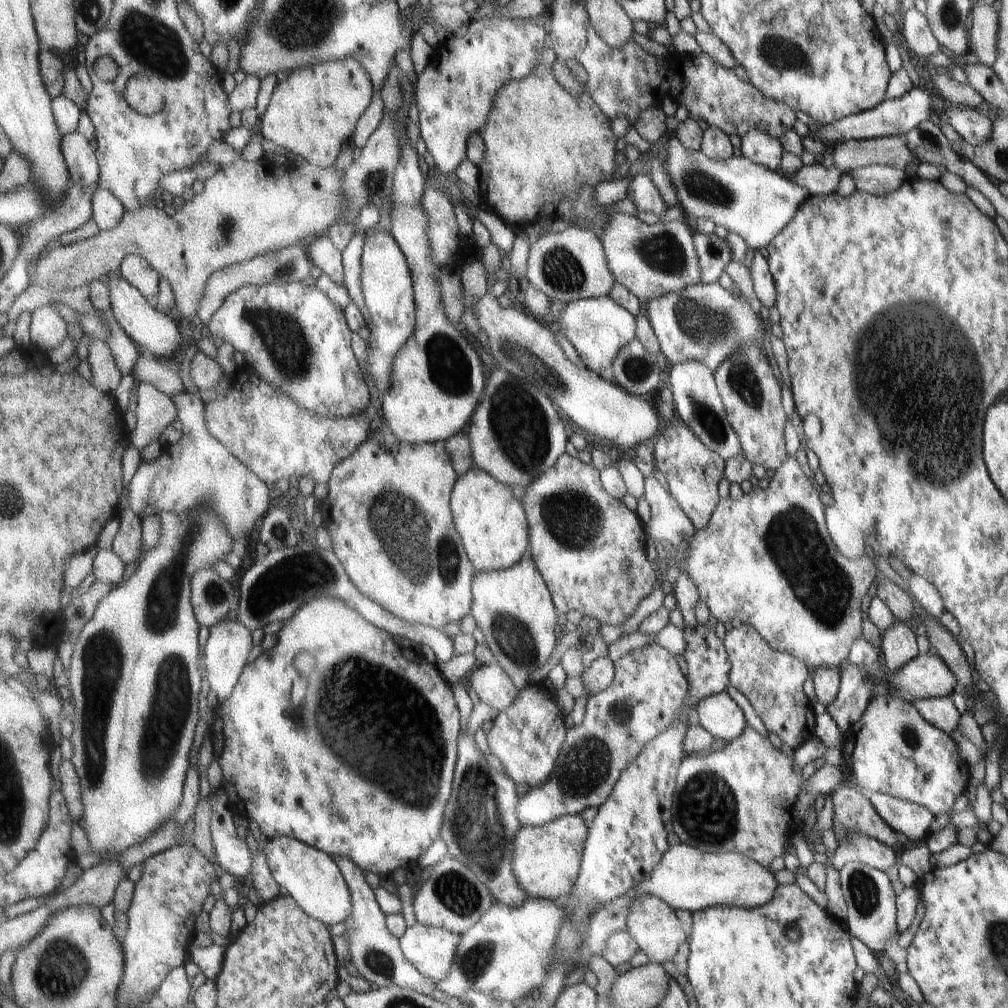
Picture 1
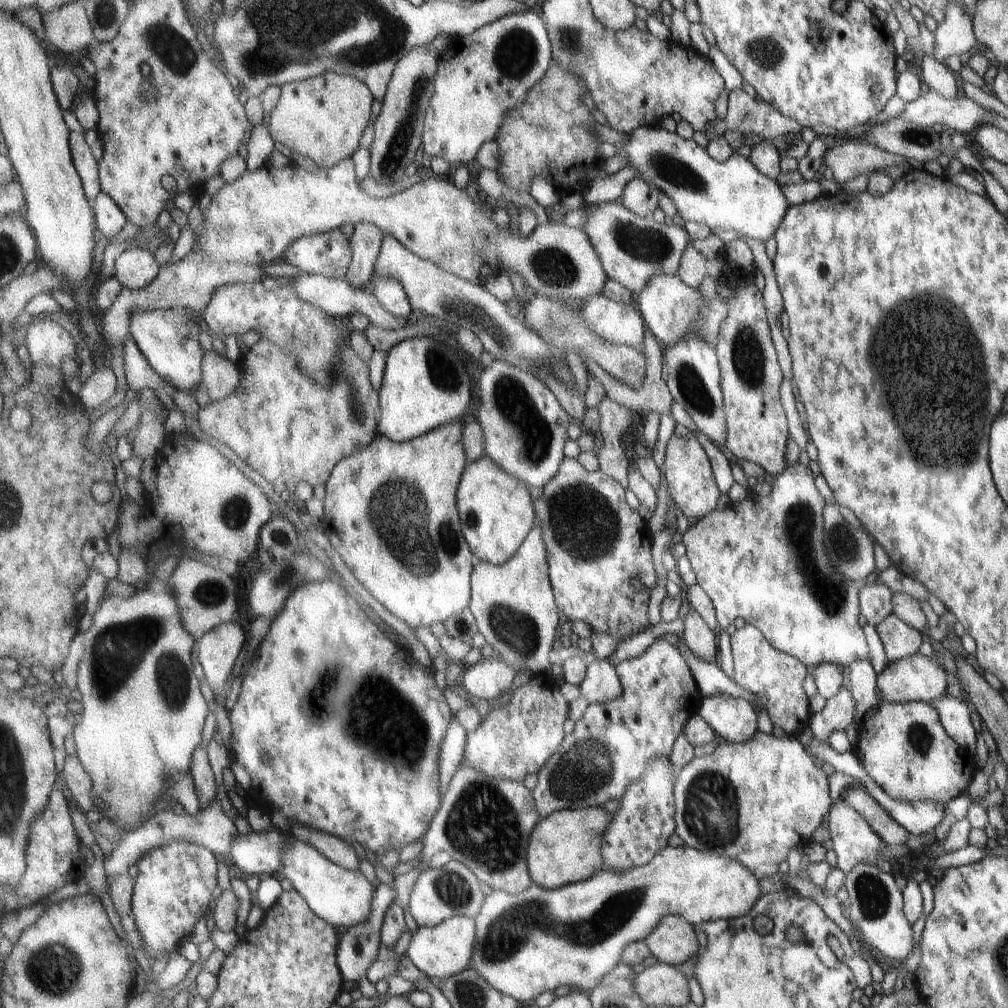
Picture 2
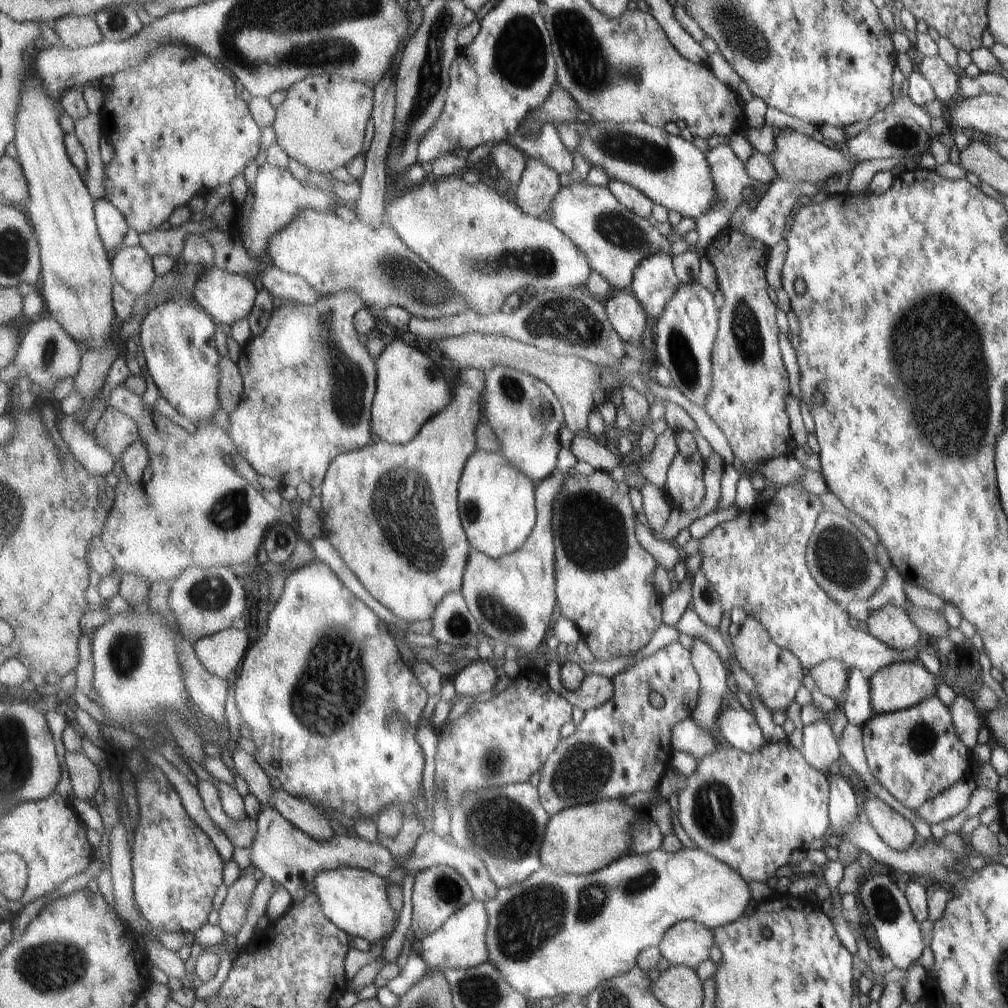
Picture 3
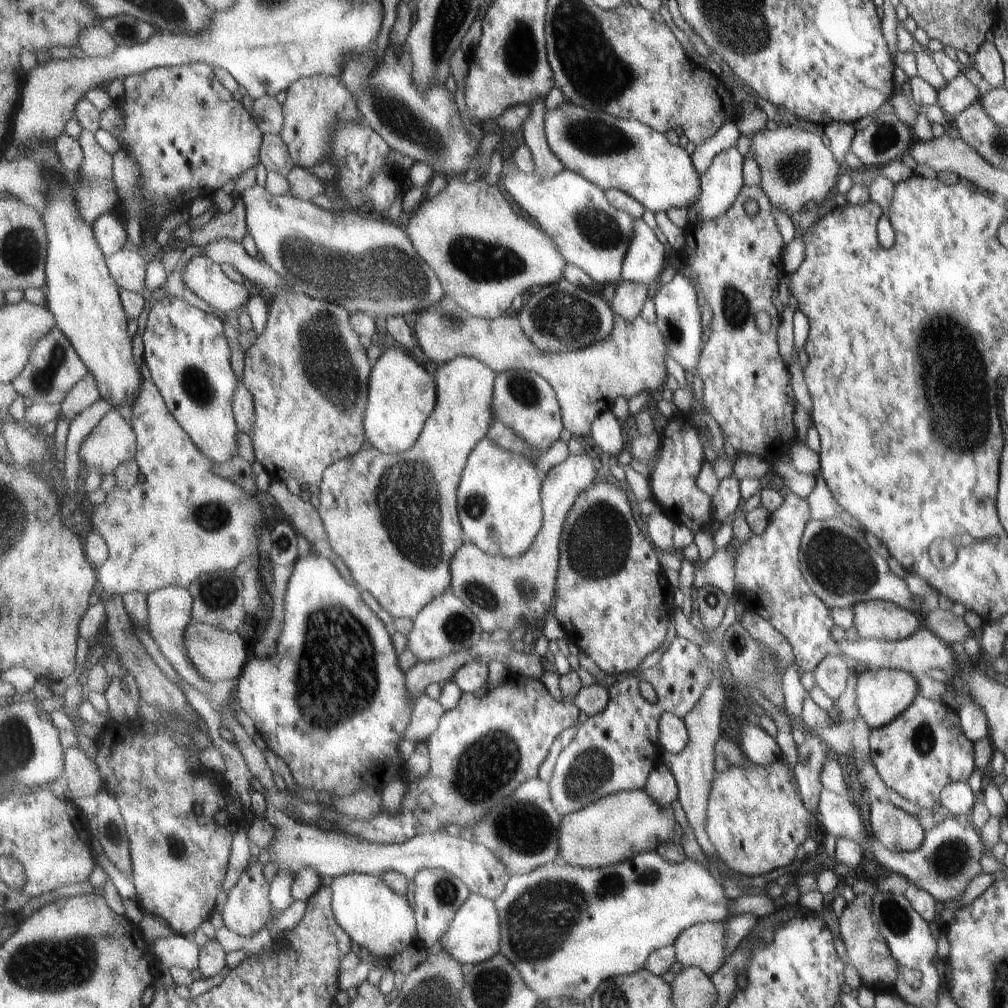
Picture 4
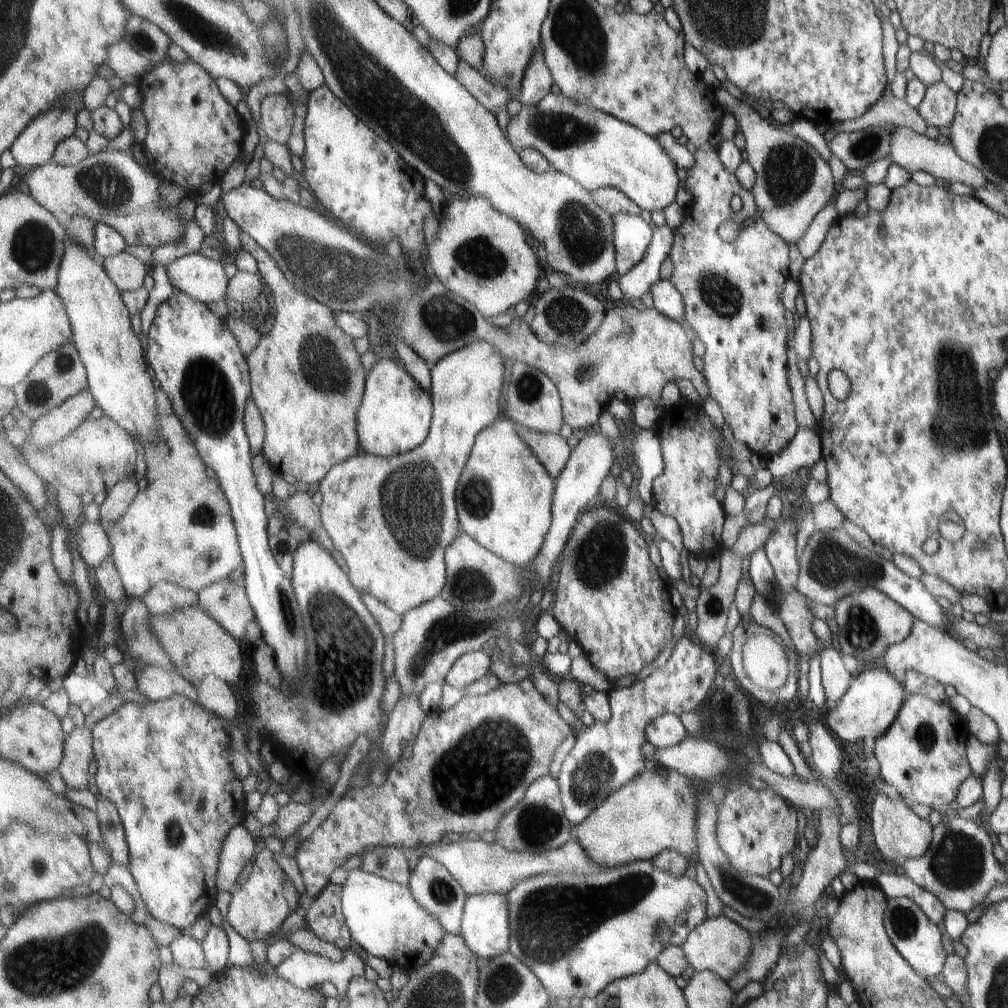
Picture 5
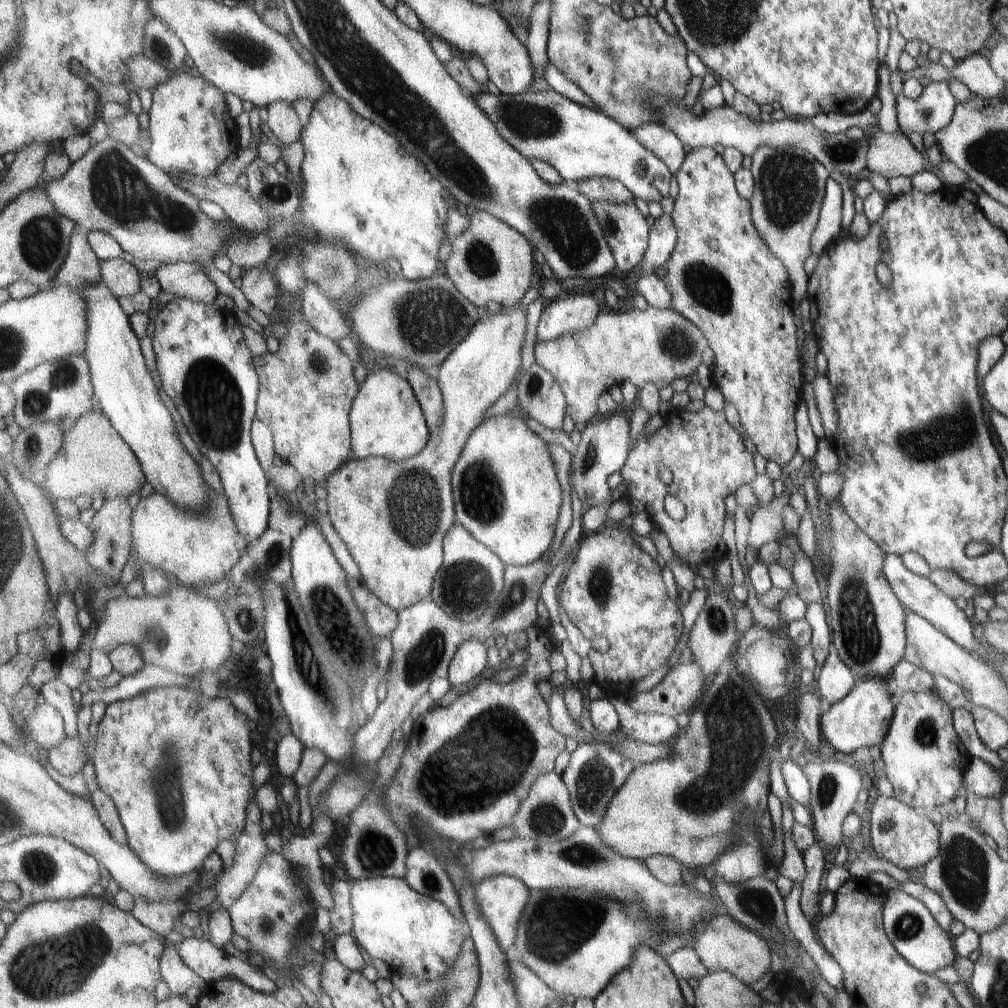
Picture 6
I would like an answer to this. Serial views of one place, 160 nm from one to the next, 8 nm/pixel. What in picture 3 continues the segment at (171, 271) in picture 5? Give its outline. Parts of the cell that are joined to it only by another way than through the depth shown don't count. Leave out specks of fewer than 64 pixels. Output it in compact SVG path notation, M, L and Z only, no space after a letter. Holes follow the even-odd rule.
M211 266L203 268L203 272L194 284L192 294L194 302L207 311L218 325L231 327L240 318L251 314L255 298L257 298L257 288L255 288L252 276L228 273Z

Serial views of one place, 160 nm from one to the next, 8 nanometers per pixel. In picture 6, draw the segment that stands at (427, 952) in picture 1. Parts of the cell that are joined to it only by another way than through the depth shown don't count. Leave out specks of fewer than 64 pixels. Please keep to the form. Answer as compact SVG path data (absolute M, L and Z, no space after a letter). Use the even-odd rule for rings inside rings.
M493 875L482 880L475 887L475 894L482 911L492 924L502 949L507 952L513 944L516 944L516 936L519 932L520 920L530 899L530 888L517 877L509 875Z

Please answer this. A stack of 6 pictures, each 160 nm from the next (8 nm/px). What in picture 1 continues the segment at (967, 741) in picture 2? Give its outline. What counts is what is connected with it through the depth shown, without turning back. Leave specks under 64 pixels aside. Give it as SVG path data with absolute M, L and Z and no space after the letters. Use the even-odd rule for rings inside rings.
M904 696L903 699L909 701L917 712L926 721L929 721L929 724L936 726L945 734L951 734L953 730L957 729L960 714L951 703L950 697L913 699Z

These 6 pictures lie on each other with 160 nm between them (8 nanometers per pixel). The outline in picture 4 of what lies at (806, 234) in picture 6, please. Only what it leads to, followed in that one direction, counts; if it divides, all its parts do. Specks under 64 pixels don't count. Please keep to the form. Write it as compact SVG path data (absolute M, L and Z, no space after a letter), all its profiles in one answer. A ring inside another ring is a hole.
M778 126L776 130L764 129L752 134L750 149L760 167L759 187L768 197L772 208L780 207L790 218L807 206L821 202L826 193L834 189L840 173L829 147L820 141L819 132L805 131L796 127Z

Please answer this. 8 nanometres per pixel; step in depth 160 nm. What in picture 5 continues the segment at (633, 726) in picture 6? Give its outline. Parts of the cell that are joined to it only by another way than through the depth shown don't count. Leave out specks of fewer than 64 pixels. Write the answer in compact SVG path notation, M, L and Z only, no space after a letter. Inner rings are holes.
M673 712L657 717L645 729L646 741L655 749L675 746L689 735L678 714Z

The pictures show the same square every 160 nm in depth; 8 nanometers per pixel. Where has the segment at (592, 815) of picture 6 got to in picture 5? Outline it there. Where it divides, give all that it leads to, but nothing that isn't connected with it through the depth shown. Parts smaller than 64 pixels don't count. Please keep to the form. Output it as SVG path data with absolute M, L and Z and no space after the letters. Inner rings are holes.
M685 634L674 647L667 664L653 673L645 673L630 687L613 688L608 692L612 719L608 723L595 722L589 726L589 729L576 740L573 748L569 751L561 766L559 778L557 778L560 782L564 811L574 826L584 823L609 796L623 788L631 779L647 768L641 746L646 742L645 729L651 721L671 712L675 714L694 712L707 700L709 692L714 689L718 661L716 655L703 648L695 637L689 638Z

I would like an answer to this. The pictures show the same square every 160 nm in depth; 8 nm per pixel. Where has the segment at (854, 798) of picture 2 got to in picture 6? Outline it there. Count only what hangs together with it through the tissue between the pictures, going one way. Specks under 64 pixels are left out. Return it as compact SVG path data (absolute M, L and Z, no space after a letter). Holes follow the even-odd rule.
M879 796L870 814L870 839L877 858L883 858L905 871L914 872L938 853L938 830L926 813L917 812L905 803Z

